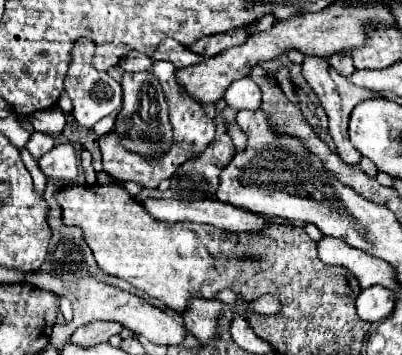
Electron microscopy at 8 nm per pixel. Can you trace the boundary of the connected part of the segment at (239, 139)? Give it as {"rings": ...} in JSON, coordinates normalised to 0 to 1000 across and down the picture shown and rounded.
{"rings":[[[577,344],[577,349],[572,349],[572,383],[577,383],[577,394],[582,394],[587,423],[592,423],[592,428],[602,428],[602,417],[612,417],[612,389],[617,389],[617,383],[607,383],[607,372],[592,361],[592,349],[587,349],[587,344]]]}

